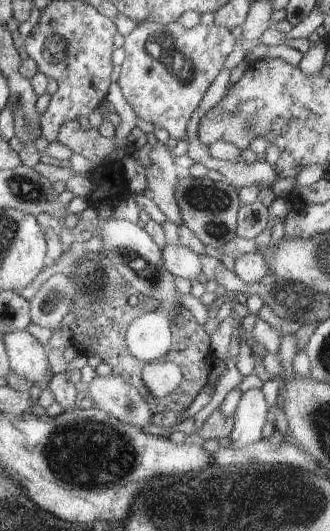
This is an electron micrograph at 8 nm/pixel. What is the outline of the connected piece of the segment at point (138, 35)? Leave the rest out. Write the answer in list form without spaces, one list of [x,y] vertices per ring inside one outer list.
[[[146,22],[125,37],[125,61],[117,83],[135,114],[145,122],[165,129],[176,140],[186,140],[187,124],[199,107],[211,81],[221,73],[225,59],[235,50],[235,37],[228,28],[195,25],[185,28],[178,22]]]

